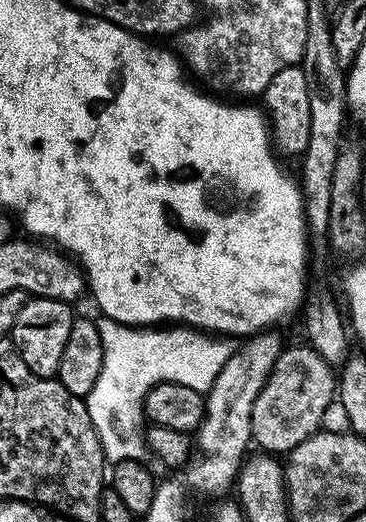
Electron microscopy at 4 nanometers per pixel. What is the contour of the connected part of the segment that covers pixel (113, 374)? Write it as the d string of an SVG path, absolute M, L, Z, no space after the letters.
M106 318L98 321L101 334L101 374L97 383L85 397L87 413L97 430L97 438L103 447L104 461L112 465L117 462L141 462L150 465L153 457L145 435L143 403L158 384L180 384L206 394L216 381L225 363L236 353L239 342L236 337L214 336L191 326L136 326L122 324Z

